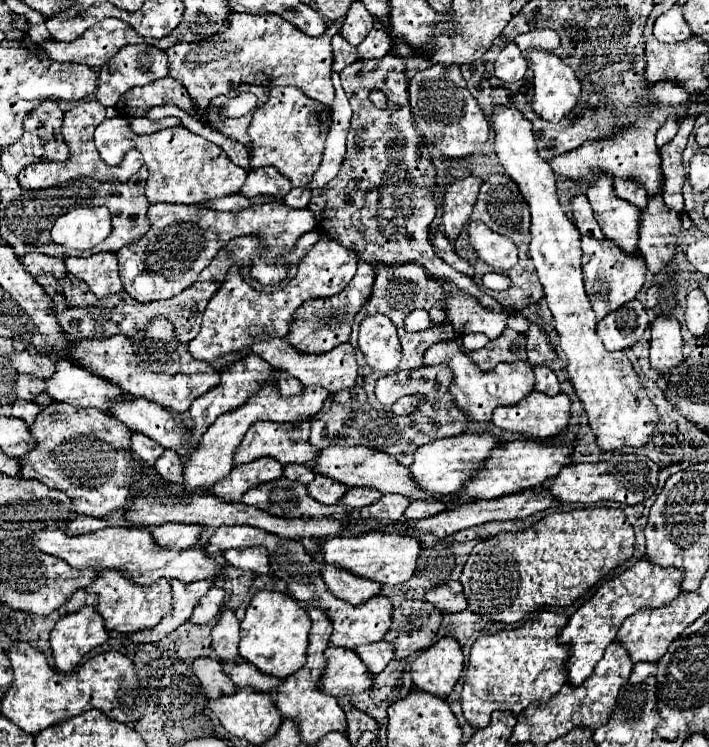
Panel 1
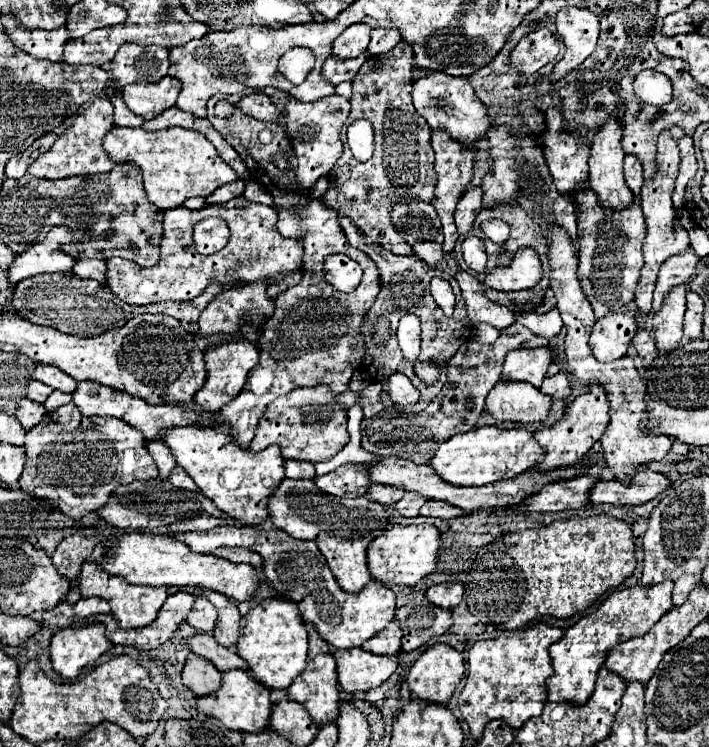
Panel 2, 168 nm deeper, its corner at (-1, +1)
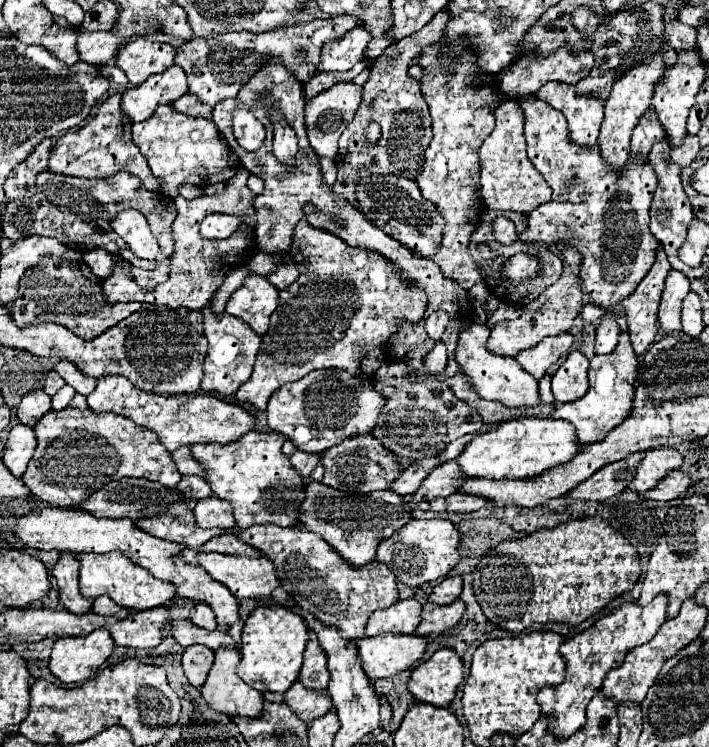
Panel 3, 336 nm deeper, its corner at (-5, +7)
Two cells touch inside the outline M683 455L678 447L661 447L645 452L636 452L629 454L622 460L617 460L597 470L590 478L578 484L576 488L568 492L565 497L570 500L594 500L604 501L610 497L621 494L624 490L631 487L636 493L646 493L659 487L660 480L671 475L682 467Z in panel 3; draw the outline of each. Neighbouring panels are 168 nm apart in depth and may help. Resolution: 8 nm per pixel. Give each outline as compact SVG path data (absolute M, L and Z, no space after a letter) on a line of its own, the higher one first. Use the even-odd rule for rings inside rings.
M661 447L645 451L644 459L632 479L631 489L646 493L659 487L660 480L682 467L683 455L678 447Z
M645 452L629 454L597 470L590 478L578 484L565 497L570 500L604 501L631 487L632 479Z

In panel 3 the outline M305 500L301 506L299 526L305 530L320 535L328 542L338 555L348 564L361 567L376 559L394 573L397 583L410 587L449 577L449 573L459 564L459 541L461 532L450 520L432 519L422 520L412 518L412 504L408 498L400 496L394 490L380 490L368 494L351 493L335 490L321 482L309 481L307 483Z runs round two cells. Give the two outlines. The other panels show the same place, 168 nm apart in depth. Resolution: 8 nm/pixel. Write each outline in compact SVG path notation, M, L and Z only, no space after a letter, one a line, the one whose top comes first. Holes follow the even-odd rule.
M321 482L307 483L305 500L301 506L299 526L320 535L348 564L361 567L376 559L382 540L412 520L412 504L394 490L380 490L368 494L335 490Z
M432 519L410 520L397 530L392 537L382 540L377 548L376 561L386 564L394 573L397 583L410 587L449 577L449 573L459 564L459 541L461 532L450 520Z

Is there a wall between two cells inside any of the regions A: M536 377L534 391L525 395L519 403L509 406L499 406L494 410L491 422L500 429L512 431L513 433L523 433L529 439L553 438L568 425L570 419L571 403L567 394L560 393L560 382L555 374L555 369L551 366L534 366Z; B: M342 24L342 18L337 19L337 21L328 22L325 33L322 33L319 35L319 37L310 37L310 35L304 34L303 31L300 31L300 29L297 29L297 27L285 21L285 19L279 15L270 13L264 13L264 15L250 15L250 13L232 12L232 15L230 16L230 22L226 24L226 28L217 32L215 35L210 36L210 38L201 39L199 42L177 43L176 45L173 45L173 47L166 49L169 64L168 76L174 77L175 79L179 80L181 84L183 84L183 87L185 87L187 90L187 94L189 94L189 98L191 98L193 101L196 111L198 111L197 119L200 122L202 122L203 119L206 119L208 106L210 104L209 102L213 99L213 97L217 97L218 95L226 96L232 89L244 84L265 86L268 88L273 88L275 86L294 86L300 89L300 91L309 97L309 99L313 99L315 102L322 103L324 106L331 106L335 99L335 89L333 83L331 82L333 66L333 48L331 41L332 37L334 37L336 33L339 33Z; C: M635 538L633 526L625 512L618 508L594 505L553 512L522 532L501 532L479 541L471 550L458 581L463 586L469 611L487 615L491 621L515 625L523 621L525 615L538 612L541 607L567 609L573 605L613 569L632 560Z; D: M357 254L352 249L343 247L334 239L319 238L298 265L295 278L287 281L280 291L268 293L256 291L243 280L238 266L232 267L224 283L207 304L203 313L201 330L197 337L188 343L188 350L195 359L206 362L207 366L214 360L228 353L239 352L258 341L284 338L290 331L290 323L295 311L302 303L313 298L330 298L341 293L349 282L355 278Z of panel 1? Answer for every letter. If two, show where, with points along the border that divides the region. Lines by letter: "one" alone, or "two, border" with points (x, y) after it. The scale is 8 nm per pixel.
A: two, border (534, 391), (537, 390), (550, 395), (557, 394), (559, 391)
B: one
C: one
D: one

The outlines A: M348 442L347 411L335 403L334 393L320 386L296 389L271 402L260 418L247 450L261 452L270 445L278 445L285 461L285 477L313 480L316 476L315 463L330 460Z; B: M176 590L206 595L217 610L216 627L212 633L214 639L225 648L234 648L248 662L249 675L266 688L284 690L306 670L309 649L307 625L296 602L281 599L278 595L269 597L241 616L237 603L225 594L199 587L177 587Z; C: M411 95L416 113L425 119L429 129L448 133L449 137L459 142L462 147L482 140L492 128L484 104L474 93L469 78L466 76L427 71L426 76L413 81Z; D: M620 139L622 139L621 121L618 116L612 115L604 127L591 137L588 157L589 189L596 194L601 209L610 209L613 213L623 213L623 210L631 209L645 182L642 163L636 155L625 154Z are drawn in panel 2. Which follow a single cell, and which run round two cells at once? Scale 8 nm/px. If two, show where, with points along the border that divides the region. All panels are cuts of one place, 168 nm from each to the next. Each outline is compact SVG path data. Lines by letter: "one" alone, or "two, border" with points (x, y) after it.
A: two, border (284, 460), (300, 459), (314, 463)
B: two, border (241, 616), (239, 635), (234, 647)
C: one
D: two, border (626, 155), (622, 163), (622, 174), (627, 188), (635, 196)

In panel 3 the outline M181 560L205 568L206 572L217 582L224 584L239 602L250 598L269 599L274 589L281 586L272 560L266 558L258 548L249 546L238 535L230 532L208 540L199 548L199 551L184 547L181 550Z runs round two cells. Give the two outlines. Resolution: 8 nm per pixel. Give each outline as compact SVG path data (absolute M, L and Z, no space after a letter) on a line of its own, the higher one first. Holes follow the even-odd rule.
M230 532L219 534L219 536L208 540L199 548L199 551L205 553L218 552L220 554L249 558L260 558L263 555L258 548L249 546L238 535Z
M191 548L181 550L181 560L196 566L202 566L214 580L224 584L228 591L240 601L250 598L269 599L275 588L281 586L275 571L275 565L272 560L262 555L260 558L249 558L243 556L231 556L220 554L218 552L194 551Z

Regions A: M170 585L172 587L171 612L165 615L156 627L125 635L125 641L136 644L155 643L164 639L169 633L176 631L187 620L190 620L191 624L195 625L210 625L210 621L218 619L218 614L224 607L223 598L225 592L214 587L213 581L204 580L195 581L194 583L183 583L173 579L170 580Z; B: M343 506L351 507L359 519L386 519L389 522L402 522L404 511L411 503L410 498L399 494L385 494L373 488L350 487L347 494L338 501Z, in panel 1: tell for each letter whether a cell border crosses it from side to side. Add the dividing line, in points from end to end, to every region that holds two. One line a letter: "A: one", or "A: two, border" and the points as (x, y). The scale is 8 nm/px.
A: two, border (212, 585), (196, 602), (189, 617), (190, 619)
B: two, border (383, 495), (377, 502), (362, 506), (356, 511)

